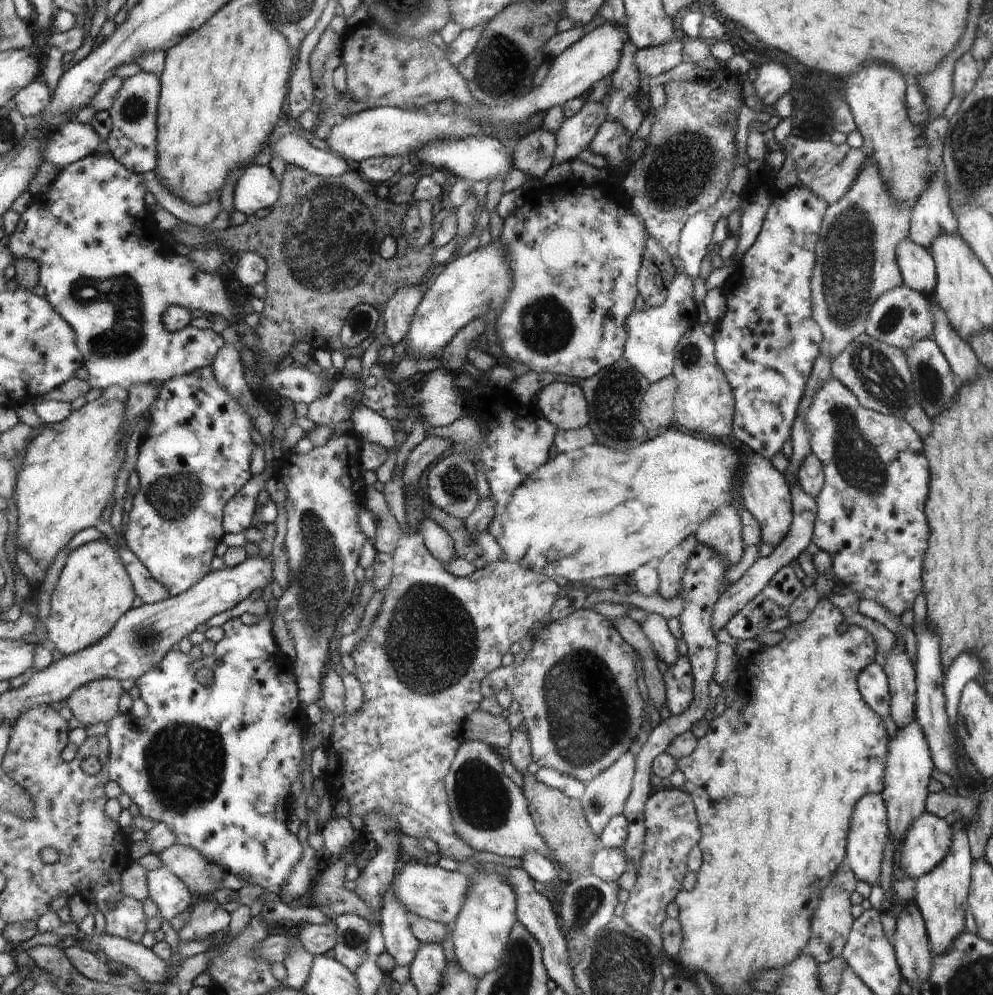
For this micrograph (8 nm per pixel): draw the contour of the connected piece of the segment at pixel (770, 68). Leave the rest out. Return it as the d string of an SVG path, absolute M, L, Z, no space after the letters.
M770 62L761 65L752 81L756 96L761 100L761 105L776 108L776 102L784 94L790 92L792 79L786 68L779 63Z

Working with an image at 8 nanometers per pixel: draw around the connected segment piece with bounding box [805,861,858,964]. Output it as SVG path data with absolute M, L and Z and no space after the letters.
M844 861L844 864L838 867L832 880L830 880L827 887L822 891L818 910L816 910L816 914L814 914L811 920L812 934L805 949L806 952L814 956L818 964L841 956L842 949L846 944L853 925L854 918L852 917L852 913L850 913L850 908L852 908L850 895L855 891L857 882L856 875L852 872L848 863Z

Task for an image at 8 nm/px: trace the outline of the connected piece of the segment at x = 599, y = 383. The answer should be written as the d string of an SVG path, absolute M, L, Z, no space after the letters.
M625 358L616 361L610 368L602 370L594 377L579 379L578 384L582 387L587 400L589 412L587 425L595 434L596 443L604 444L606 447L614 447L620 451L628 451L647 439L647 430L639 421L637 414L648 390L649 382Z

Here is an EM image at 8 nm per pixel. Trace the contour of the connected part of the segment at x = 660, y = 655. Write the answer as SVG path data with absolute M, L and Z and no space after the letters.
M648 613L648 618L641 624L644 634L652 643L657 660L672 666L679 657L677 639L668 629L667 619L656 613Z

